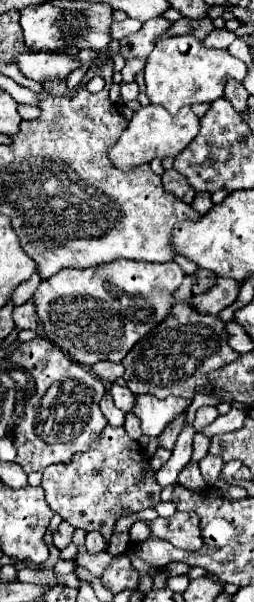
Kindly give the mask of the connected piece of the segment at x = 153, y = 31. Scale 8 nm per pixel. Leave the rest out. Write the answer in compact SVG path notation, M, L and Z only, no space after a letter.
M158 16L158 18L148 20L138 32L120 40L119 52L126 61L124 69L121 70L123 82L134 81L136 74L143 70L148 55L154 49L154 40L168 26L170 26L170 22Z

